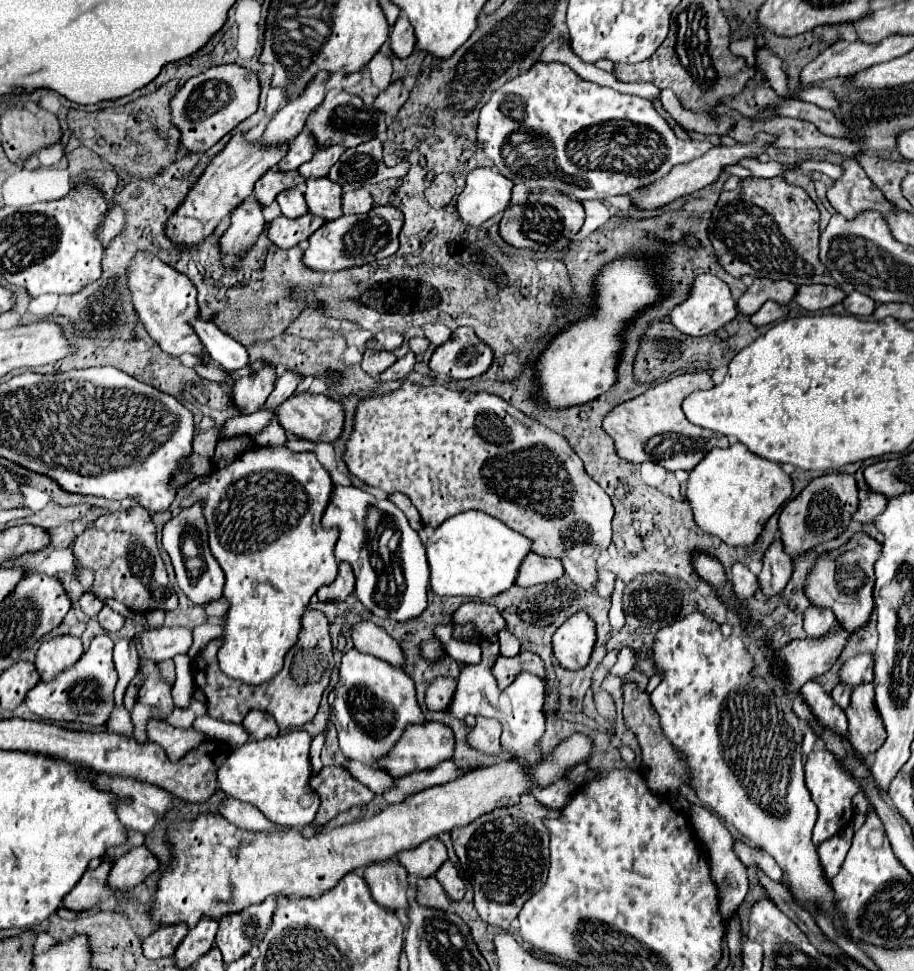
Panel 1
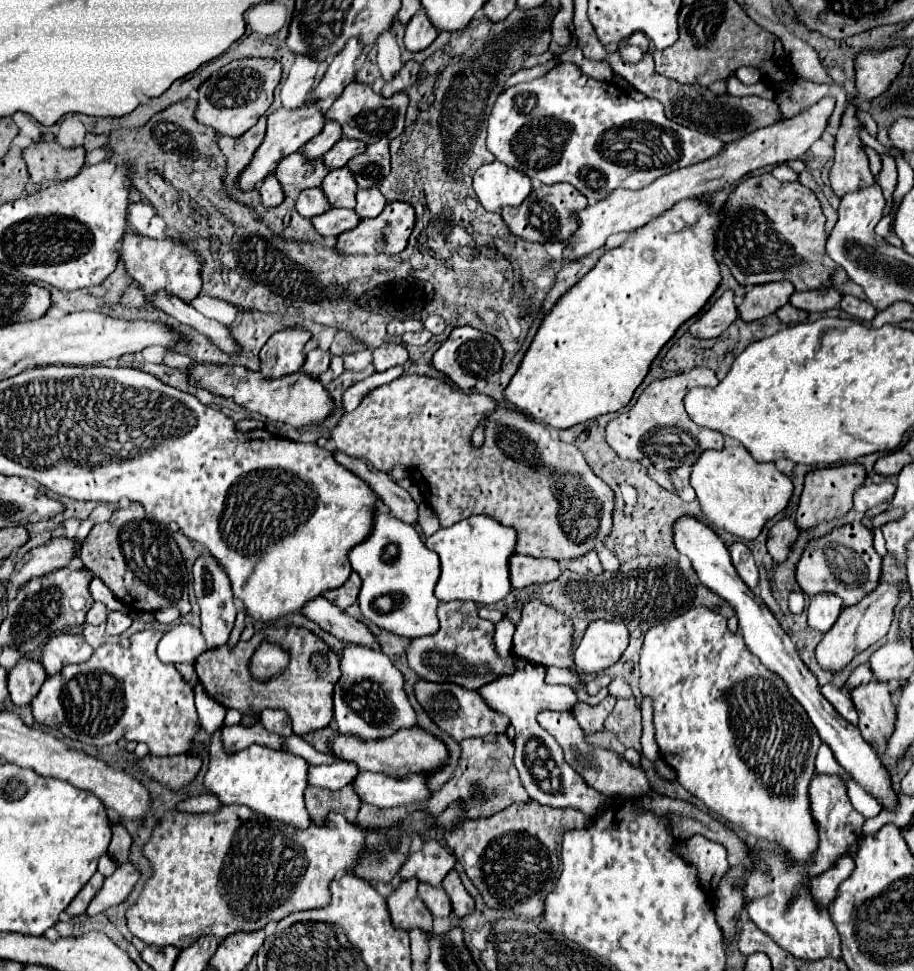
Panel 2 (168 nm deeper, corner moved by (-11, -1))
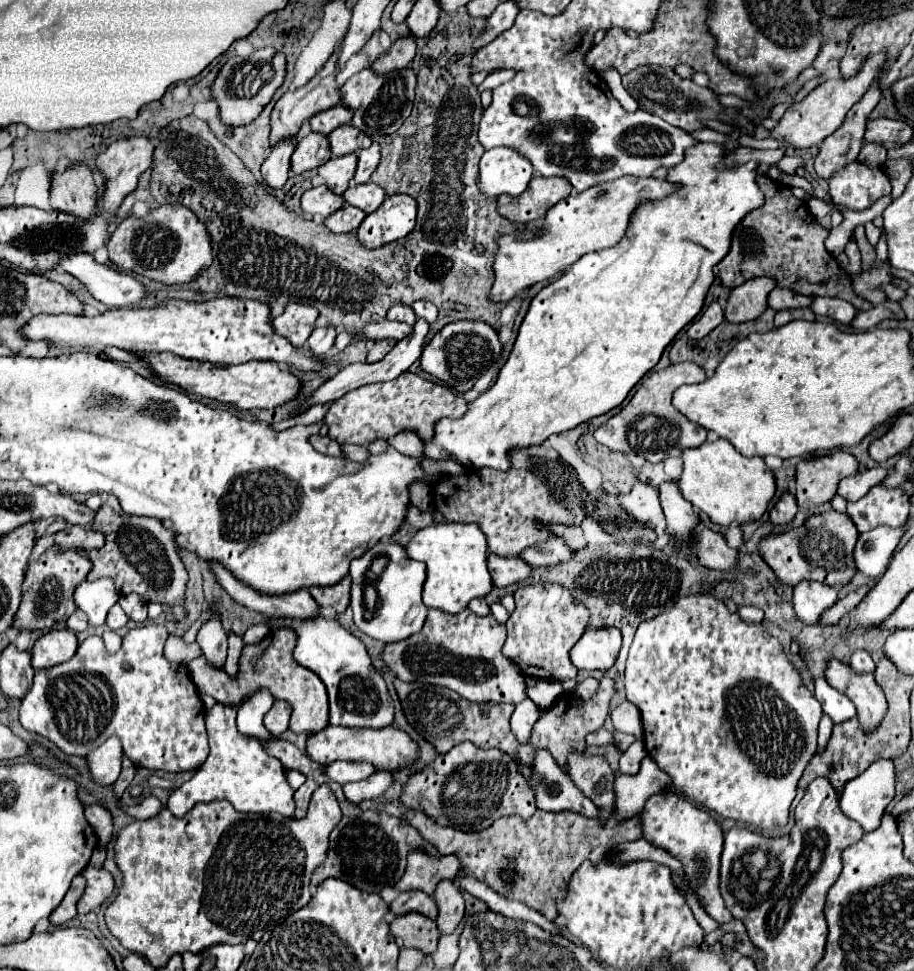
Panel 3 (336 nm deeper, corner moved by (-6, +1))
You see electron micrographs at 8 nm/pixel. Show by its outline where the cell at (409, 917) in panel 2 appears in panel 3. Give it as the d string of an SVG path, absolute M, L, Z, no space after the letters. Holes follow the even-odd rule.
M407 913L395 917L391 923L391 933L395 939L403 939L403 947L419 949L425 955L433 955L439 941L439 931L435 921L425 919L419 913Z

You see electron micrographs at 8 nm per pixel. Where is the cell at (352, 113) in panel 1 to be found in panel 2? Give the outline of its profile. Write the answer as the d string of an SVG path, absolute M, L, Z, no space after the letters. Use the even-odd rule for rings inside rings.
M350 83L344 89L344 93L332 103L332 107L324 113L324 119L340 123L342 135L348 139L360 139L366 143L376 143L382 137L394 139L402 133L406 107L408 107L408 95L406 93L396 93L394 97L386 99L382 95L376 95L368 85Z

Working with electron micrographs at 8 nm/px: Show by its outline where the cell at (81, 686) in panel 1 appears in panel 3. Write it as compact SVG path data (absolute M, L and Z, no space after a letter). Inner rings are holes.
M143 625L143 627L135 627L135 629L131 629L131 631L123 637L123 643L121 643L121 647L119 647L117 653L107 653L107 651L105 651L105 643L103 643L101 637L97 637L97 635L87 637L87 639L79 645L79 649L77 649L77 653L73 655L71 661L65 661L65 663L59 663L59 665L55 665L55 667L51 667L51 669L41 669L41 671L35 673L33 687L31 687L29 693L21 699L21 709L19 709L19 721L21 721L21 725L23 725L27 731L31 731L31 733L37 733L37 735L47 737L47 739L49 739L51 743L55 743L65 755L79 755L79 757L83 757L83 755L87 755L89 751L93 751L95 747L99 747L107 737L119 735L121 741L123 741L125 755L133 761L135 767L145 767L145 769L151 769L151 771L163 769L163 771L167 771L167 773L193 771L193 769L201 767L201 765L205 763L207 755L209 755L207 731L205 731L205 721L203 721L203 719L205 719L203 703L201 703L201 699L199 699L199 695L197 695L195 683L191 683L191 675L189 675L189 671L187 671L187 665L175 665L175 663L171 663L171 661L165 659L165 655L163 655L163 645L165 645L167 635L169 635L169 633L167 633L167 629L165 629L163 625ZM123 663L131 665L131 669L125 671L125 669L123 669Z

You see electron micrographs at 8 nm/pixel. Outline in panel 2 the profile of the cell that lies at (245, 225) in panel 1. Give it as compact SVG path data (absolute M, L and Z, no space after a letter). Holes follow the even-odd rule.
M268 175L258 191L260 191L260 195L262 195L262 205L268 207L268 209L270 209L270 207L278 207L278 205L282 203L282 199L284 199L282 187L280 187L280 183L276 181L274 175Z

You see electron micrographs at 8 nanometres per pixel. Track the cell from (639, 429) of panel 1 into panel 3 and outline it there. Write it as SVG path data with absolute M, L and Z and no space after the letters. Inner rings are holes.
M695 363L669 365L661 371L647 375L637 387L633 399L595 431L595 439L611 451L633 451L651 463L661 463L667 457L681 457L683 449L703 445L707 439L707 431L691 423L689 419L683 419L683 415L679 415L679 411L675 411L671 403L671 395L677 387L701 381L705 381L705 371Z

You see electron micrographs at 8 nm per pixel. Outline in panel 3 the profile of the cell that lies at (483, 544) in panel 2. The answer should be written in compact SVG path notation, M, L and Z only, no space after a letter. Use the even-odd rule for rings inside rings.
M439 523L439 525L431 525L427 529L419 529L413 539L409 541L409 545L405 547L407 557L411 559L419 559L427 565L427 579L423 585L423 603L429 609L441 609L445 613L459 613L467 607L467 603L475 597L485 597L491 589L491 575L487 569L487 539L485 535L479 531L479 527L475 523L463 525L463 523Z

